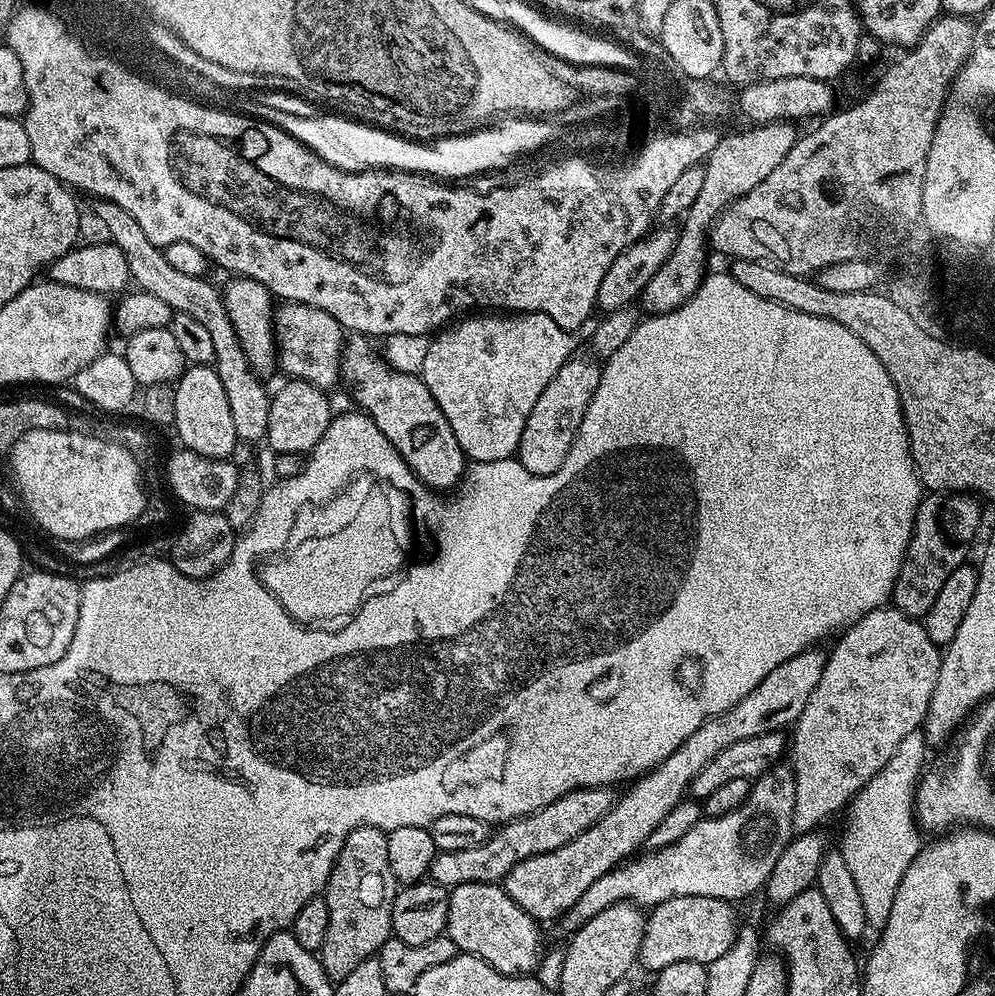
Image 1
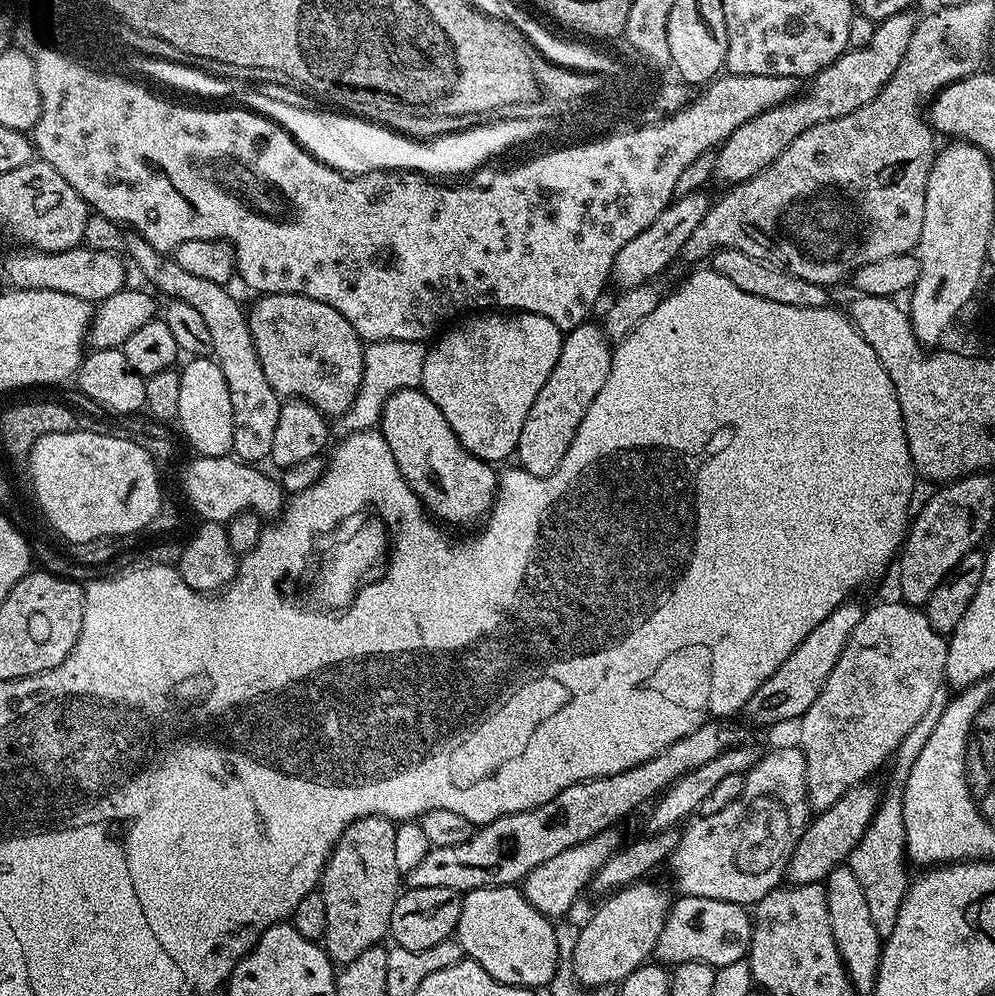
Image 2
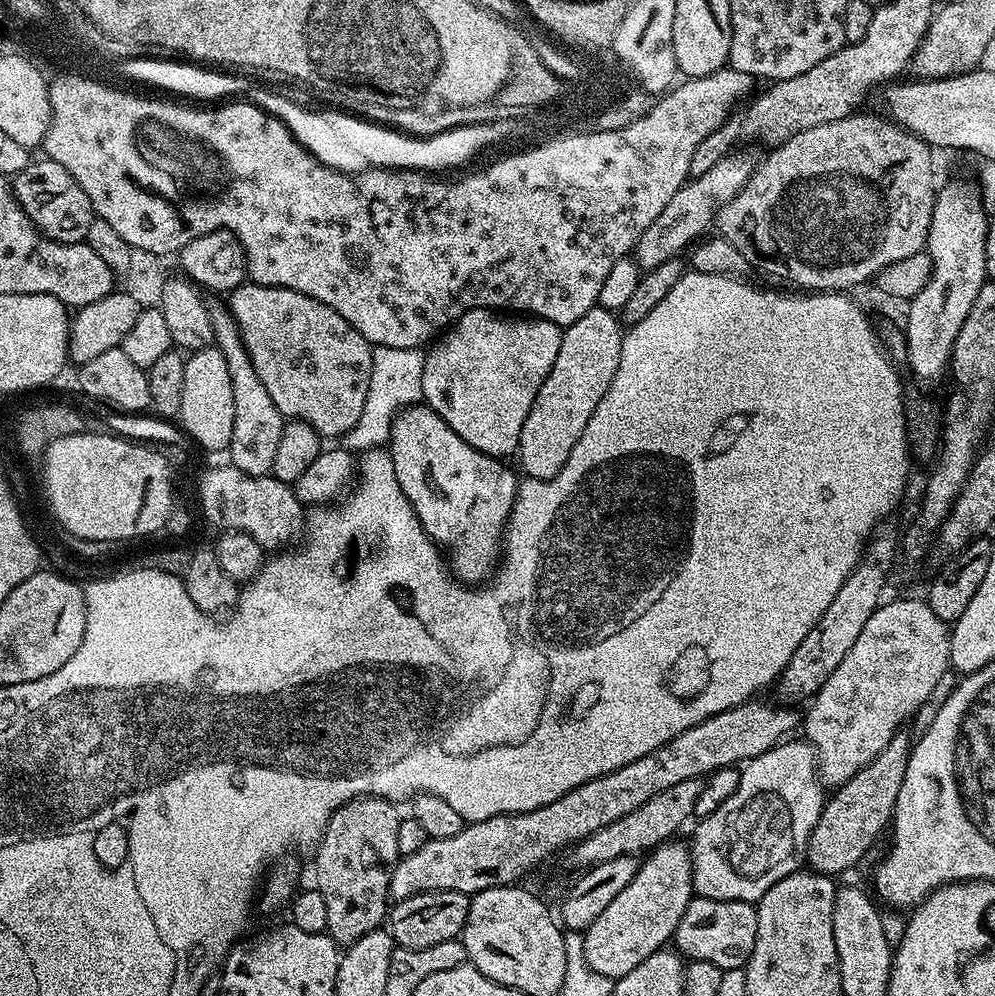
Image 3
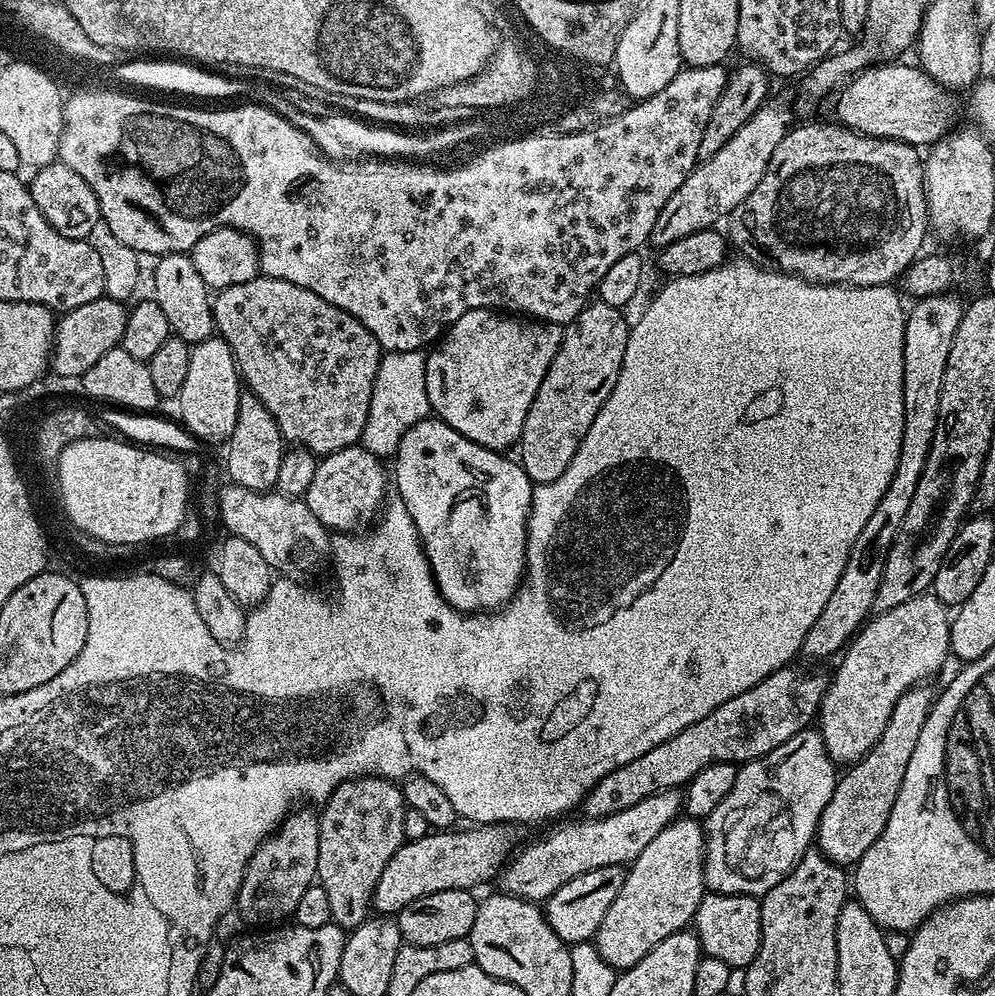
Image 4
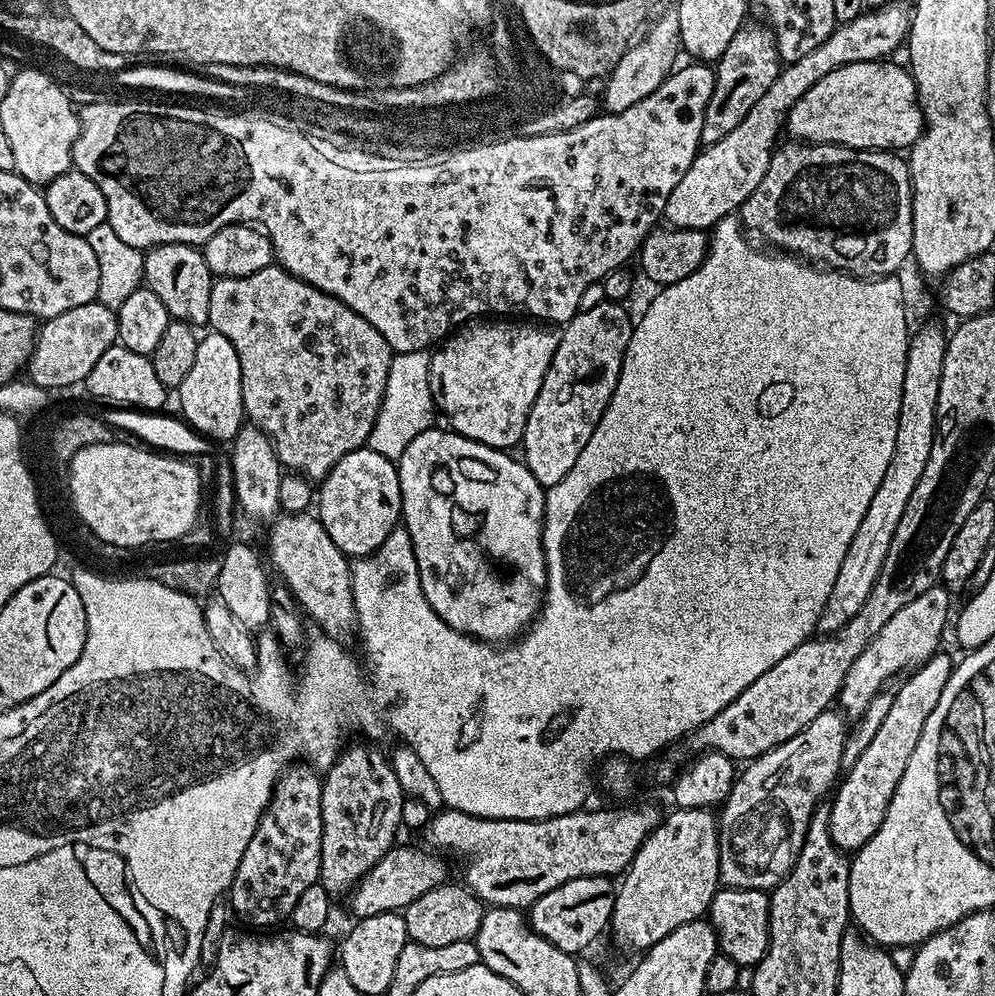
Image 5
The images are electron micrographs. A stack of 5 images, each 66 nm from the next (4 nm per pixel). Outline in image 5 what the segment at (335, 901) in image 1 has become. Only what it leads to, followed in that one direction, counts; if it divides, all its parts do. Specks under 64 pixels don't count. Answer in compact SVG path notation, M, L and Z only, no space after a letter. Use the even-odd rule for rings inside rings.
M364 744L341 751L335 762L322 776L322 862L319 884L334 898L351 893L357 882L363 878L379 860L397 843L396 831L401 831L402 806L406 799L402 786L394 774L389 757Z

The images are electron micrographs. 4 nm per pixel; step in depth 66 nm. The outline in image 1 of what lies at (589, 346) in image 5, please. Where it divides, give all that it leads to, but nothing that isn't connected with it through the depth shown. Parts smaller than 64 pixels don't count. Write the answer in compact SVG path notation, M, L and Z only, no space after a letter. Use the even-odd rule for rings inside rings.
M579 354L573 355L558 370L558 374L550 378L546 390L538 394L538 402L534 402L534 410L530 410L526 426L522 426L518 449L520 464L530 474L549 476L558 470L558 466L562 466L562 462L568 460L568 451L574 442L586 406L600 381L601 365L595 359L589 359Z

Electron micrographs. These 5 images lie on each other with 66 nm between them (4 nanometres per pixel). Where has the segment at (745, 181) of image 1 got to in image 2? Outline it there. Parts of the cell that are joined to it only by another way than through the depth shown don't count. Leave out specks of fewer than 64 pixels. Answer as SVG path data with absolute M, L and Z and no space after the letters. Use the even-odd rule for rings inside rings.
M915 11L899 12L890 18L879 21L874 28L874 36L868 46L862 49L849 48L830 66L823 68L817 76L811 77L812 84L801 91L795 98L785 104L774 106L750 122L742 122L730 138L715 149L715 179L725 180L725 185L741 184L751 176L758 175L766 166L798 138L798 134L806 134L810 126L818 126L822 122L830 122L834 118L846 118L846 114L854 114L854 110L862 110L866 102L870 102L886 86L886 82L898 70L899 62L906 54L918 21Z

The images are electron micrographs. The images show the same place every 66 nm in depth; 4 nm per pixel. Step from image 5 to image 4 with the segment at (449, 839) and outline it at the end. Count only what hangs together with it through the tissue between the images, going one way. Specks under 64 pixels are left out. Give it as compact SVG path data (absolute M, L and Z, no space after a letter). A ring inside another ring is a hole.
M671 788L650 794L650 798L642 798L642 802L635 806L618 810L618 814L604 816L601 820L579 818L573 824L560 824L545 836L530 841L528 845L525 843L513 855L498 877L499 891L524 900L547 902L560 887L570 882L570 878L586 874L586 870L630 866L652 839L658 838L666 826L676 821L683 807L683 791Z

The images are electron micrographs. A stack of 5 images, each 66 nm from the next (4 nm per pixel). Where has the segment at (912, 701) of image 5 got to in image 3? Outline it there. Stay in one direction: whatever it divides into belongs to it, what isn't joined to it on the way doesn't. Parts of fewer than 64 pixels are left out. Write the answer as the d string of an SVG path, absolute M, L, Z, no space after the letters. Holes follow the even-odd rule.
M901 730L890 738L886 750L878 754L850 782L835 789L825 799L824 809L808 839L806 857L807 867L824 876L839 877L839 872L848 872L868 851L872 843L880 836L880 831L887 829L892 823L892 811L898 798L898 790L902 790L902 782L906 778L906 766L912 753L913 737Z

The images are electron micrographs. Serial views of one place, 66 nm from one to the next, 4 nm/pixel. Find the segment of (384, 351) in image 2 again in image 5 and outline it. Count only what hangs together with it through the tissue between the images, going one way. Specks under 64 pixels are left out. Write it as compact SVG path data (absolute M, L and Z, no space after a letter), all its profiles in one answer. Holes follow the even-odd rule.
M398 352L390 362L390 374L386 374L386 390L382 394L382 406L378 418L370 430L367 447L382 454L382 458L399 461L402 450L418 438L426 429L433 427L438 409L430 394L430 362L432 352Z

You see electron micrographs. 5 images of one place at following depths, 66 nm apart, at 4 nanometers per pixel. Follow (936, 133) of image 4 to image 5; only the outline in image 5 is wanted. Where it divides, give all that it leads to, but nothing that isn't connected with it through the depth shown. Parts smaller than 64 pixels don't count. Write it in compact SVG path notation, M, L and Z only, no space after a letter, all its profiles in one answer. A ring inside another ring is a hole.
M885 58L850 62L838 66L838 70L830 70L826 78L818 78L818 82L814 82L814 86L810 86L810 90L806 90L806 94L802 94L802 98L798 98L788 112L786 132L792 135L789 137L796 142L841 144L861 150L911 149L916 139L924 133L924 111L920 109L911 71L903 63L895 64L894 60Z

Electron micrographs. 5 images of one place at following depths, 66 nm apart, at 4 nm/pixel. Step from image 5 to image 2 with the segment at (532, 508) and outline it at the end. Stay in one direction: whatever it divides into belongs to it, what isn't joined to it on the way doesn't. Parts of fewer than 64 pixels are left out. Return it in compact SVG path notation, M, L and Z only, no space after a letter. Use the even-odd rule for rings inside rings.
M403 388L386 398L378 431L384 437L394 462L398 462L402 478L412 488L415 496L423 500L425 509L437 521L445 520L448 524L472 524L475 520L483 521L491 512L498 487L497 469L492 469L495 467L491 463L471 456L460 445L454 430L450 430L446 418L442 418L442 410L438 410L438 406L434 406L434 402L430 402L428 395L420 388Z

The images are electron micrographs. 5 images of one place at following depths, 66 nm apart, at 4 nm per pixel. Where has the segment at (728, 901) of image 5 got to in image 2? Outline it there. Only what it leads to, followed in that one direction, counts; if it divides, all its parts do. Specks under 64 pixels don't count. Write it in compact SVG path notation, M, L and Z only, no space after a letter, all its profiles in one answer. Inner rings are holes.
M680 896L671 901L668 917L662 926L662 932L658 934L655 959L665 966L675 966L686 961L700 961L716 969L724 968L731 962L745 959L752 942L752 921L753 917L745 905L714 898Z

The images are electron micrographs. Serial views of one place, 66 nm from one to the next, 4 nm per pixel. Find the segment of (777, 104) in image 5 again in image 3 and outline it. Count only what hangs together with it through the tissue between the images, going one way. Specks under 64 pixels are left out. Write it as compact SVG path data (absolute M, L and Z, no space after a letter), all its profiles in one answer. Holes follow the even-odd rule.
M736 150L732 155L722 158L718 166L706 170L706 174L691 177L685 182L636 243L634 256L640 268L652 270L662 262L683 253L693 242L699 241L709 231L707 228L713 227L722 205L730 202L730 198L734 198L738 190L746 186L753 167L754 160Z

